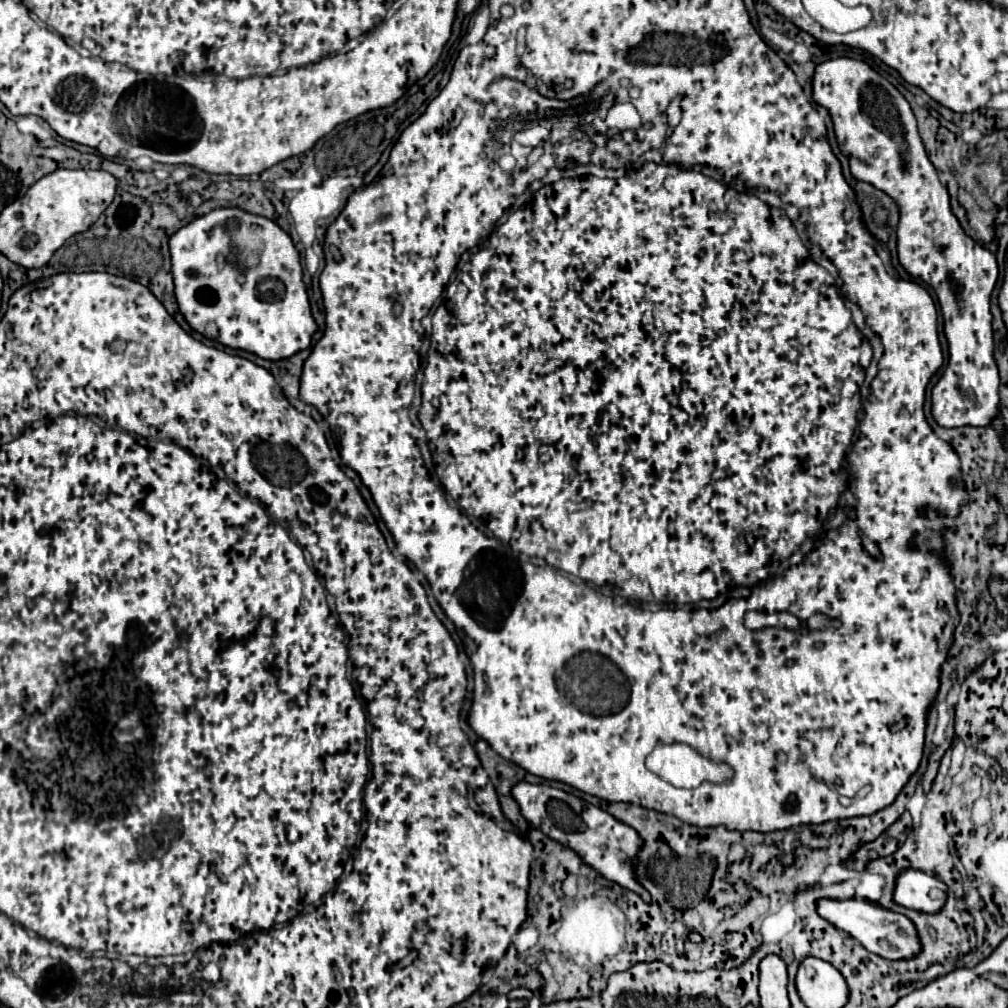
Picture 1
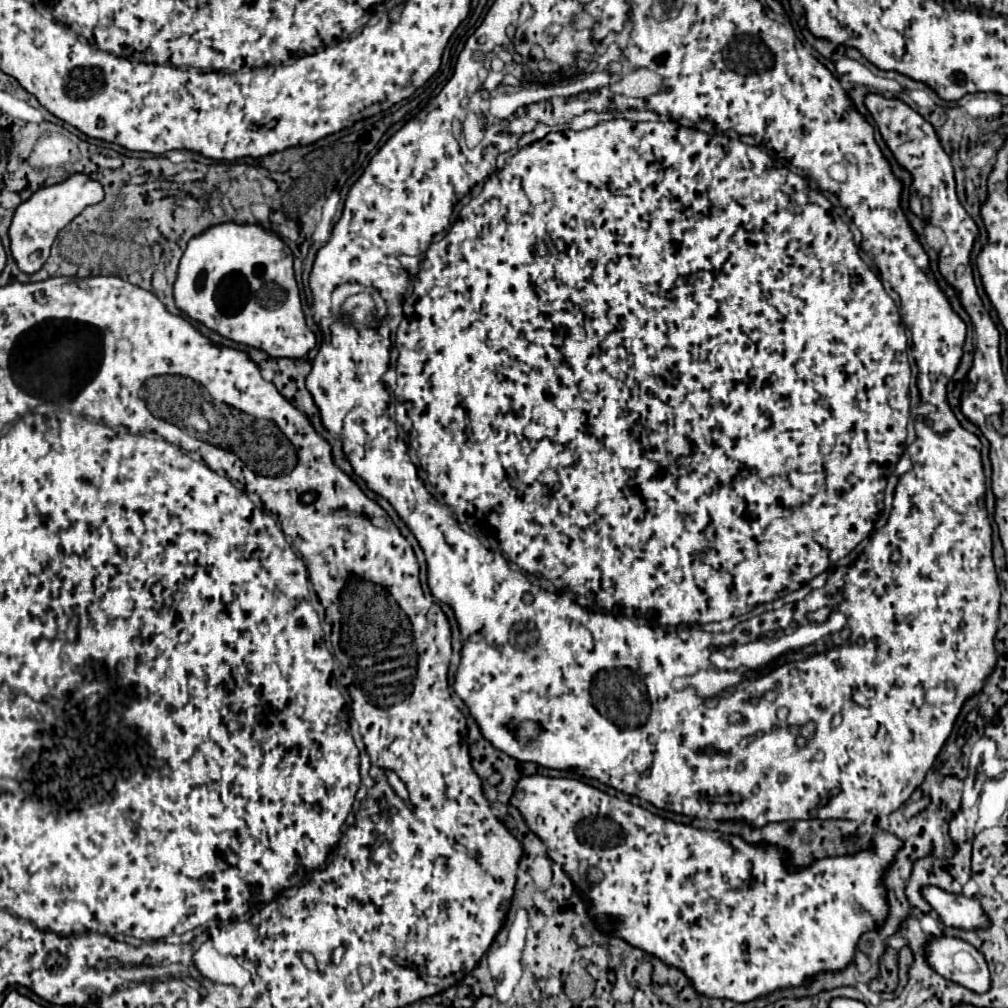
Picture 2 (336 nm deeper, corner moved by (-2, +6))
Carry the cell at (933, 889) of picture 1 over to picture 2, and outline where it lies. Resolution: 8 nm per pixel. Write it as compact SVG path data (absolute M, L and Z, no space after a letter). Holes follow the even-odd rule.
M925 887L923 897L937 911L945 927L973 931L987 929L991 925L987 913L981 909L977 899L967 899L965 895L955 895L939 887Z

